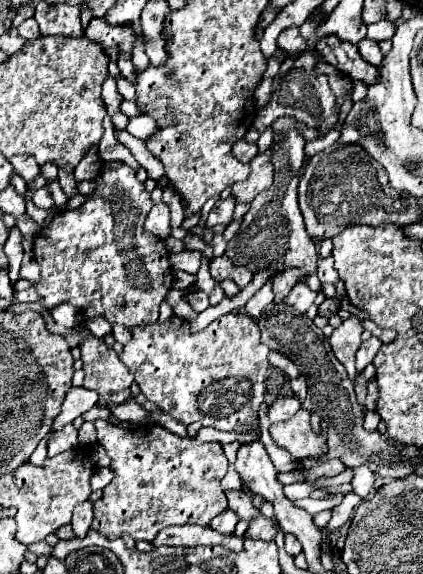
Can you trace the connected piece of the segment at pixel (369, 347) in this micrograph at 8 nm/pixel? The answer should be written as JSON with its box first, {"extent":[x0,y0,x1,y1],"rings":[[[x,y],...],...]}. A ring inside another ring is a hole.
{"extent":[357,336,383,372],"rings":[[[371,336],[369,340],[365,340],[365,342],[361,344],[361,348],[357,350],[357,370],[359,370],[359,372],[365,370],[365,366],[373,362],[373,358],[375,358],[377,350],[381,348],[381,344],[383,344],[383,342],[381,342],[379,338],[375,338],[375,336]]]}

